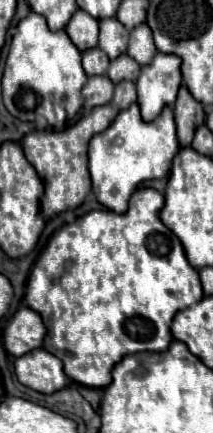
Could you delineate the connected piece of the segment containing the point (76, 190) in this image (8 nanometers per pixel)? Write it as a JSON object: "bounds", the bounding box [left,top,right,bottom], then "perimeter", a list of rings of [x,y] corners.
{"bounds":[23,104,117,218],"perimeter":[[[111,104],[97,106],[91,112],[83,114],[73,126],[65,128],[63,132],[33,130],[23,138],[23,152],[45,184],[45,196],[41,202],[45,218],[51,218],[65,210],[75,210],[83,204],[85,196],[91,190],[91,176],[87,168],[87,144],[95,134],[107,130],[117,114],[117,108],[113,108]]]}

